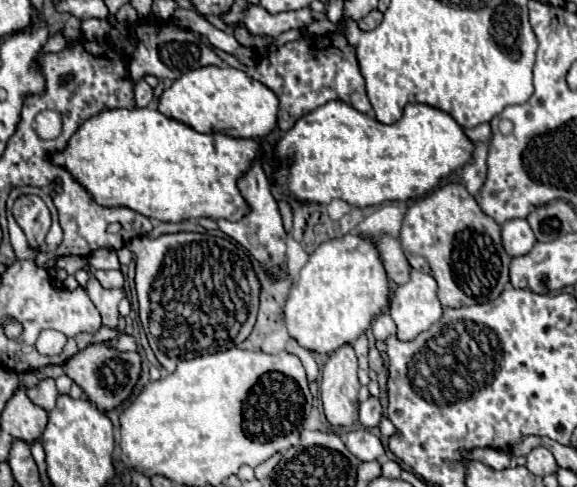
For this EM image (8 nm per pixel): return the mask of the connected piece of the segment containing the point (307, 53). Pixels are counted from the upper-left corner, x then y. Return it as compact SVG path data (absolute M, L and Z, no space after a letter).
M332 33L328 37L302 35L300 39L278 47L274 55L262 55L254 67L254 79L264 83L278 97L278 127L282 131L290 129L290 125L294 125L294 121L302 117L302 113L308 113L310 109L316 109L318 105L324 105L332 99L346 101L360 113L374 117L374 109L366 97L356 49L342 33Z

